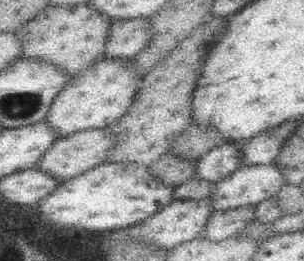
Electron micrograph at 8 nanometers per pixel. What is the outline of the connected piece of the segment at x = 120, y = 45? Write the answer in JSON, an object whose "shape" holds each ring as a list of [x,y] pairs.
{"shape":[[[147,18],[112,20],[104,45],[103,57],[123,59],[137,55],[150,40],[152,32]]]}

